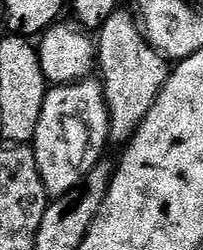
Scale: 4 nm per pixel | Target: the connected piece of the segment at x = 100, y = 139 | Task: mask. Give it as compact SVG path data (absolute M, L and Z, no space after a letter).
M98 77L52 85L41 108L41 120L37 120L33 143L37 168L48 195L58 196L77 188L104 157L103 149L109 146L110 136L111 117L103 95L103 83Z

